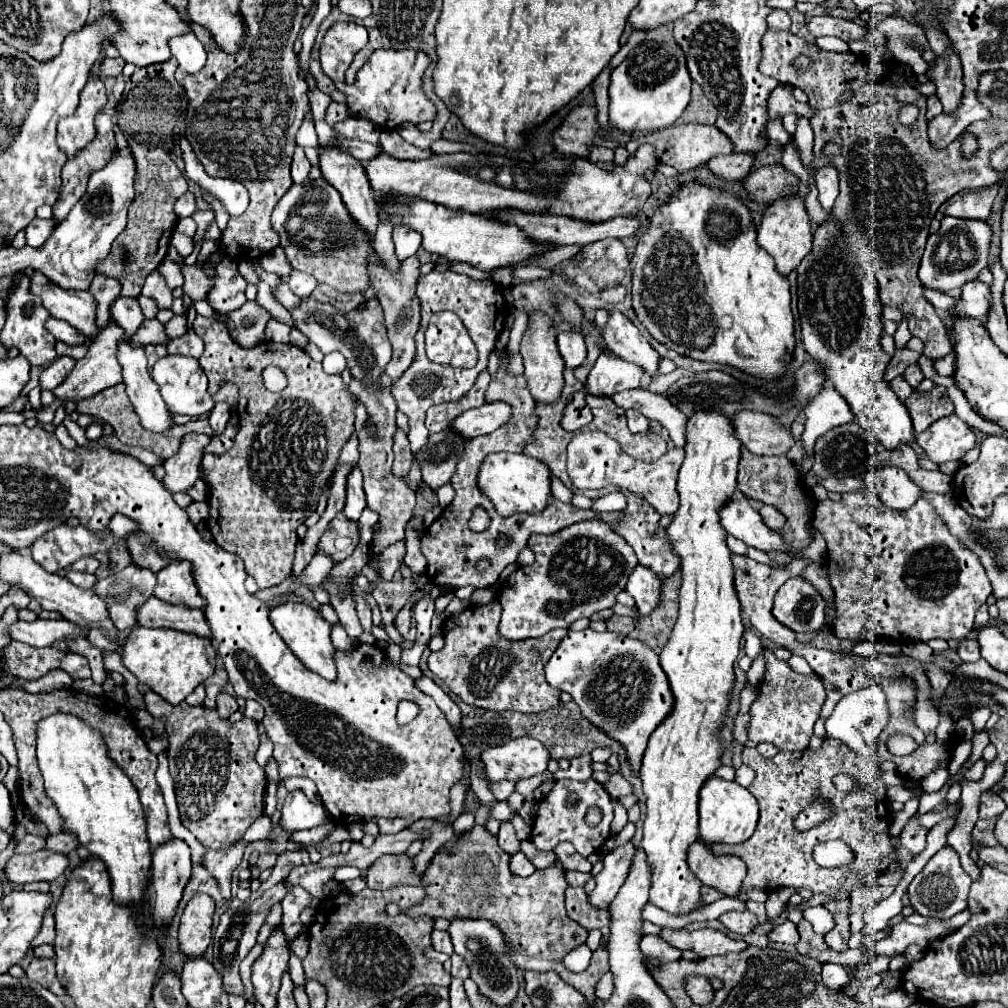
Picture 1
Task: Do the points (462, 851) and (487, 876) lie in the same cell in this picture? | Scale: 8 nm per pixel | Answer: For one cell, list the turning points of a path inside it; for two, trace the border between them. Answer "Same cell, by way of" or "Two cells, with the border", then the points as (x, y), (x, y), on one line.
Same cell, by way of (477, 860)

